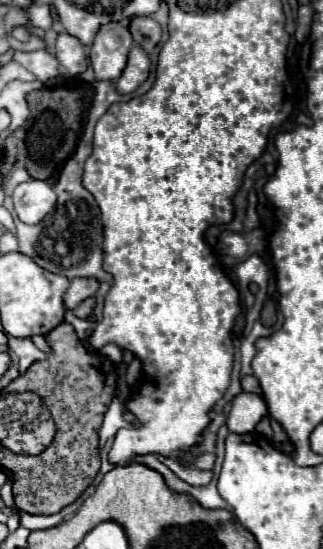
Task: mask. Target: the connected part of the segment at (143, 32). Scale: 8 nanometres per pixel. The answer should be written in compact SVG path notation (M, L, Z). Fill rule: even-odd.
M134 17L130 23L130 33L134 37L134 43L150 53L162 37L162 27L152 17Z

